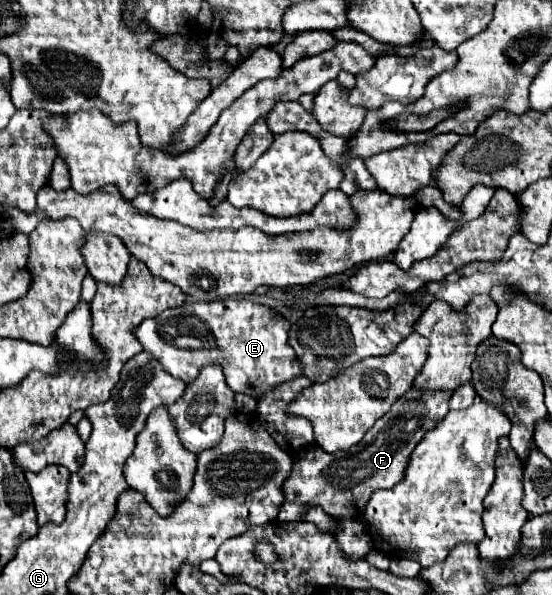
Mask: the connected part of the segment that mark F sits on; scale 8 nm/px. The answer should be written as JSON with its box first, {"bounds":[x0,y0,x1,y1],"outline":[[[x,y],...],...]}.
{"bounds":[276,387,452,523],"outline":[[[412,387],[390,407],[382,419],[374,423],[374,427],[356,447],[336,453],[320,451],[320,447],[308,447],[302,455],[294,455],[292,473],[282,485],[284,503],[276,519],[292,523],[302,521],[308,507],[316,505],[334,519],[360,517],[374,491],[390,489],[400,483],[400,479],[404,479],[410,453],[424,435],[420,433],[420,421],[424,423],[422,429],[432,429],[442,419],[442,415],[448,413],[450,397],[452,391],[418,391]]]}

